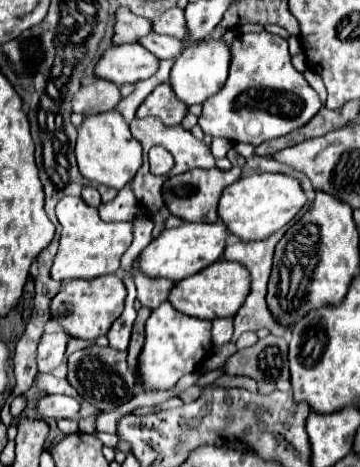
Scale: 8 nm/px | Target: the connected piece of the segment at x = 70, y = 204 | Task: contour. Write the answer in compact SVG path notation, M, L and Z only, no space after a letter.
M66 197L58 201L56 217L62 225L62 237L60 237L60 249L56 253L54 265L52 265L52 279L66 281L66 279L94 279L100 275L116 273L120 267L120 257L132 243L132 223L106 223L98 217L98 211L82 201L82 197Z

